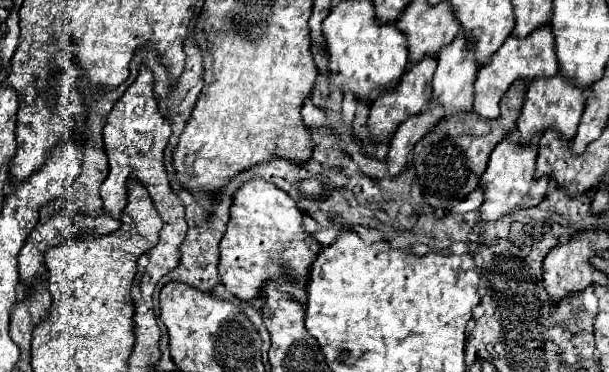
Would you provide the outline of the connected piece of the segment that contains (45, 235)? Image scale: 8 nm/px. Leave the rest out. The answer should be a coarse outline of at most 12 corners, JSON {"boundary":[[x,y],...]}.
{"boundary":[[55,212],[39,222],[25,240],[19,278],[31,286],[43,274],[43,254],[49,246],[75,238],[83,230],[109,234],[117,220]]}

